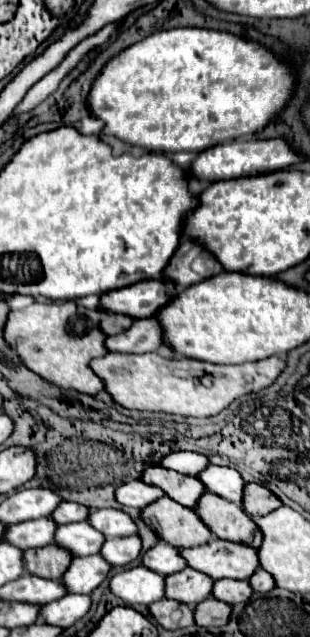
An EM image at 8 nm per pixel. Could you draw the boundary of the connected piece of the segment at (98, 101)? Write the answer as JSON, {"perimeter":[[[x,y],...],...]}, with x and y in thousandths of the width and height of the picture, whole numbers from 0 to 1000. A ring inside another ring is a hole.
{"perimeter":[[[594,42],[503,49],[368,86],[303,124],[277,165],[297,184],[335,190],[335,212],[361,212],[400,224],[497,240],[548,240],[545,250],[600,265],[632,248],[619,240],[852,203],[871,184],[916,171],[942,149],[942,137],[948,118],[929,102],[903,99],[897,89],[832,68],[787,64],[723,49]]]}

